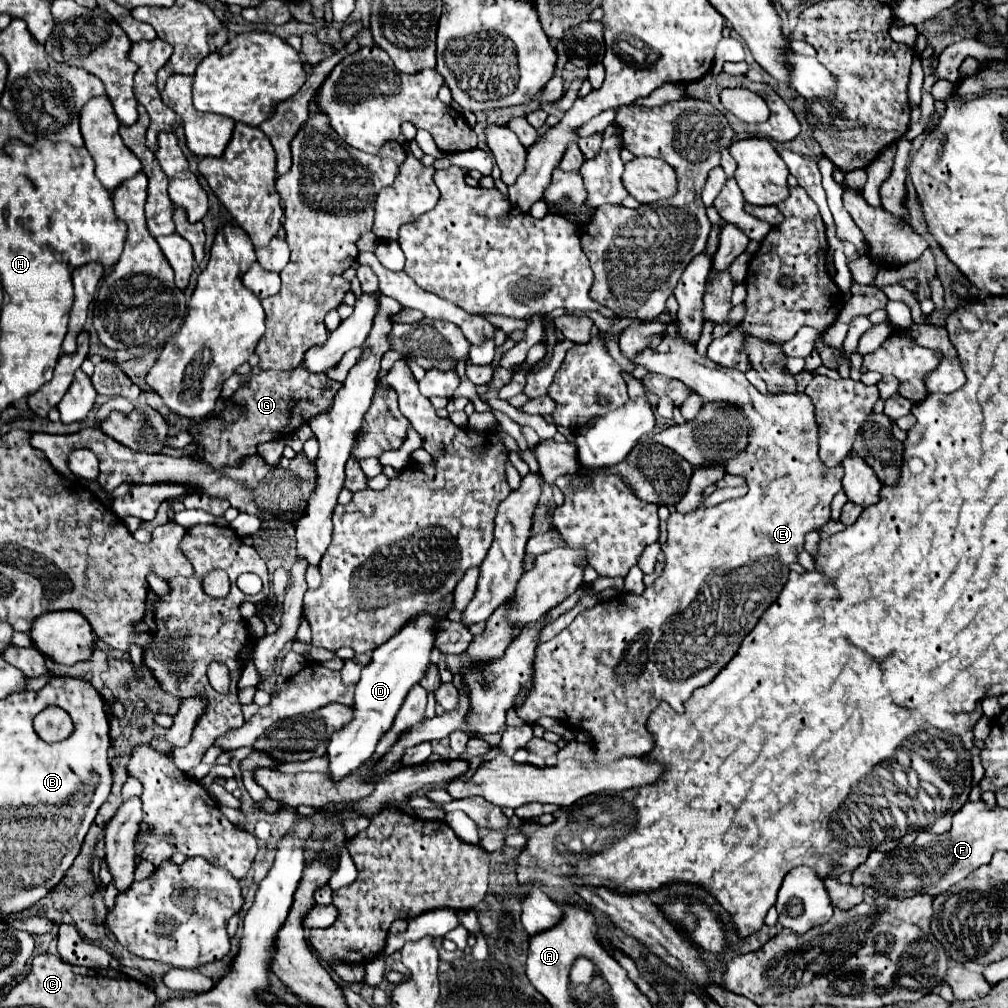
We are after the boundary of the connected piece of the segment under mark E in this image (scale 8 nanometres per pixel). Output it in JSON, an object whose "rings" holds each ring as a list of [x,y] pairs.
{"rings":[[[662,339],[660,345],[652,351],[652,355],[650,355],[650,349],[646,349],[640,357],[634,359],[634,363],[644,365],[648,371],[680,379],[684,385],[688,385],[698,395],[702,395],[704,401],[726,401],[726,403],[742,409],[742,413],[752,423],[750,441],[748,441],[748,447],[746,447],[744,453],[738,453],[734,459],[730,459],[726,471],[728,473],[738,473],[738,475],[748,475],[748,493],[744,497],[740,497],[740,499],[730,499],[730,501],[724,501],[724,503],[720,503],[716,507],[708,507],[708,509],[698,507],[692,513],[678,513],[678,511],[674,511],[670,515],[670,519],[668,519],[668,539],[666,539],[666,543],[662,547],[657,542],[647,546],[637,563],[644,574],[652,573],[657,561],[656,556],[662,549],[662,553],[666,555],[662,575],[650,587],[646,587],[642,595],[616,595],[610,601],[600,601],[596,607],[588,609],[588,613],[580,613],[554,639],[542,643],[538,647],[536,663],[534,663],[536,665],[536,673],[534,673],[534,679],[532,679],[532,689],[524,697],[524,703],[520,707],[516,707],[518,717],[524,723],[536,723],[540,717],[548,715],[548,717],[554,717],[558,721],[564,721],[568,727],[590,731],[592,737],[594,737],[594,747],[596,747],[600,763],[612,763],[620,755],[648,755],[650,749],[654,747],[654,739],[652,739],[652,735],[650,735],[650,731],[646,727],[646,721],[648,721],[648,715],[660,705],[660,701],[666,701],[676,713],[682,713],[682,705],[692,695],[692,691],[698,689],[698,687],[702,687],[702,685],[706,685],[706,683],[710,683],[720,673],[720,669],[734,657],[734,653],[738,651],[742,639],[754,629],[756,621],[762,617],[762,613],[768,609],[768,605],[772,605],[772,601],[776,601],[776,597],[780,595],[780,589],[784,589],[784,581],[788,581],[788,573],[790,573],[790,567],[786,567],[786,565],[798,563],[798,553],[804,549],[804,537],[806,537],[806,533],[814,531],[814,529],[818,529],[818,527],[822,527],[822,525],[826,525],[830,521],[830,503],[832,503],[834,495],[842,489],[840,477],[844,475],[842,465],[826,467],[824,461],[820,461],[820,455],[818,455],[818,437],[820,437],[820,433],[818,433],[816,411],[812,409],[812,401],[808,401],[806,393],[790,393],[790,395],[764,397],[764,395],[760,395],[748,383],[748,379],[744,377],[744,373],[736,373],[736,369],[724,369],[724,367],[708,361],[708,357],[698,355],[698,351],[694,349],[694,345],[688,345],[688,341],[684,341],[684,339]]]}

